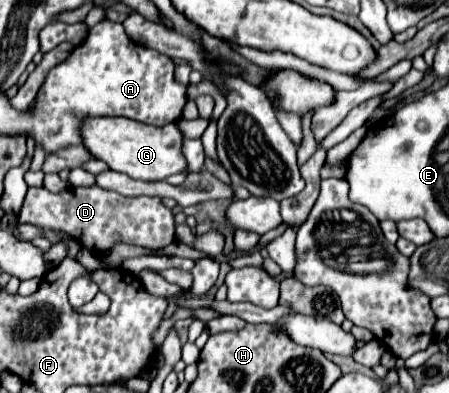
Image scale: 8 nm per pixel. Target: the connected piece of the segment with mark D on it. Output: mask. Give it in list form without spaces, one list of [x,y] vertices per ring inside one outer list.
[[[29,187],[23,209],[19,213],[21,223],[33,223],[43,229],[59,229],[73,235],[79,243],[91,247],[93,253],[109,249],[115,241],[161,249],[175,241],[175,225],[171,209],[161,205],[157,197],[123,197],[113,191],[93,187],[71,187],[63,193],[51,193],[45,187]]]

